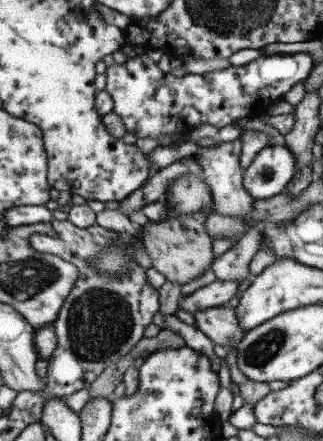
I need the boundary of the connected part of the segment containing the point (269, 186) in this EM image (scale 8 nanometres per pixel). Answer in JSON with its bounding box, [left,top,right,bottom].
[243,144,296,200]

